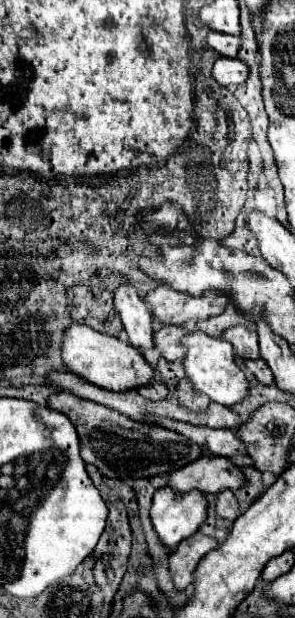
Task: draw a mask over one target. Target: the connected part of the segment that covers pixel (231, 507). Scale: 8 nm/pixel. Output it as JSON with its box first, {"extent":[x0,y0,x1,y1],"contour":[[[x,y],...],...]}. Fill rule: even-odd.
{"extent":[217,491,241,521],"contour":[[[233,491],[219,493],[219,497],[217,497],[217,513],[219,513],[221,519],[227,519],[227,521],[233,521],[233,519],[237,519],[241,515],[241,507],[239,507]]]}

